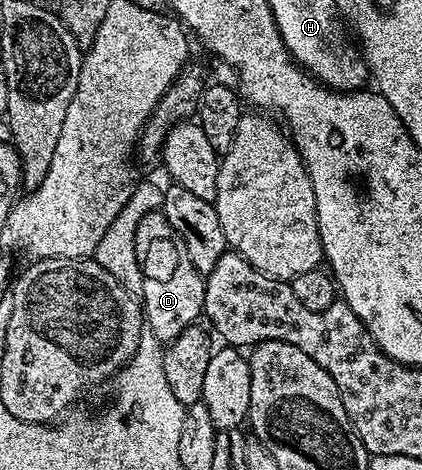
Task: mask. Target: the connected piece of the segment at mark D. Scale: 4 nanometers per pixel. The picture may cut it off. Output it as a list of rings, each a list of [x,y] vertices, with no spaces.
[[[161,212],[143,216],[136,230],[136,258],[143,277],[141,305],[146,329],[164,344],[171,342],[185,328],[196,325],[205,304],[204,275],[193,268],[181,236]]]

